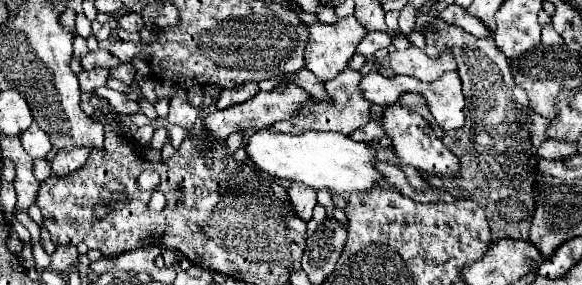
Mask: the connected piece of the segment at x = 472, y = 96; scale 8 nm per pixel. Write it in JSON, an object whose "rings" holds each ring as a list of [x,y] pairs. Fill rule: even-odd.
{"rings":[[[436,18],[432,24],[434,24],[434,28],[436,28],[436,34],[428,34],[428,36],[426,36],[426,48],[424,48],[424,52],[426,52],[428,56],[432,56],[432,58],[436,58],[436,56],[438,56],[442,50],[446,50],[446,48],[452,52],[452,56],[454,56],[454,60],[456,60],[456,64],[458,64],[456,72],[458,72],[458,76],[460,76],[460,80],[462,80],[462,94],[464,94],[464,98],[466,98],[466,106],[464,106],[466,124],[464,124],[462,128],[454,130],[454,132],[444,132],[444,138],[442,138],[444,146],[446,146],[452,154],[456,154],[458,160],[460,160],[460,170],[458,170],[458,174],[454,174],[454,176],[436,176],[436,174],[428,174],[428,172],[420,172],[420,176],[422,176],[432,188],[446,190],[446,192],[450,192],[454,198],[470,198],[470,196],[472,196],[472,200],[478,202],[478,204],[486,210],[486,218],[488,218],[488,224],[490,224],[492,240],[500,240],[500,238],[526,240],[526,238],[528,238],[528,232],[530,232],[530,216],[534,214],[534,190],[532,190],[532,180],[534,180],[534,160],[536,160],[534,148],[530,148],[530,142],[528,142],[528,136],[526,136],[524,114],[522,114],[522,108],[524,108],[524,106],[526,106],[526,110],[530,112],[530,108],[528,108],[528,96],[514,84],[512,74],[510,74],[508,60],[506,60],[506,56],[502,56],[502,52],[498,50],[496,42],[494,42],[492,38],[476,38],[476,36],[470,36],[470,34],[464,32],[462,28],[454,28],[454,26],[450,26],[450,24],[442,24],[440,18]]]}

